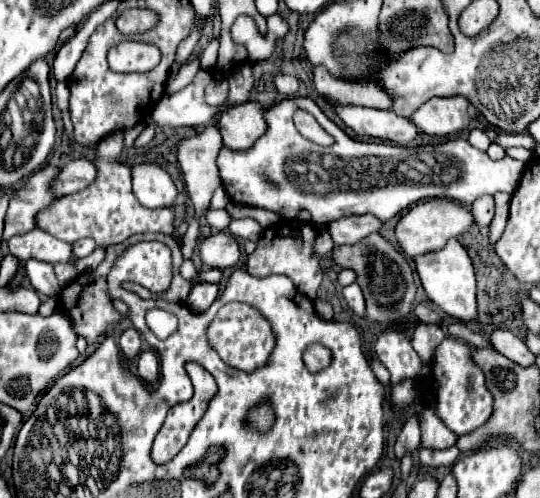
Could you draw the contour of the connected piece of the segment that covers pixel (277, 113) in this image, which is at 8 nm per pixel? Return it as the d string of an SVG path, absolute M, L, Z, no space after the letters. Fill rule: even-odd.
M288 98L274 108L264 108L264 120L268 128L252 148L244 152L220 150L218 170L224 190L234 204L266 208L290 220L300 210L308 210L318 226L352 214L374 214L386 222L424 198L452 198L470 206L484 194L498 190L512 194L524 172L524 162L510 156L490 160L486 152L470 146L464 138L418 148L352 140L310 98ZM296 110L310 112L334 138L334 144L318 146L306 140L292 122ZM386 160L392 162L392 174Z

